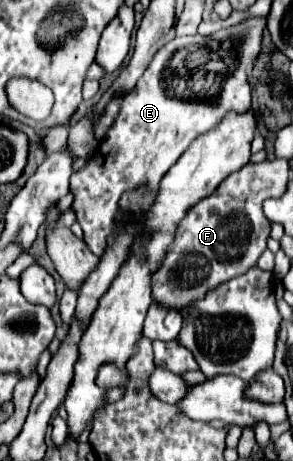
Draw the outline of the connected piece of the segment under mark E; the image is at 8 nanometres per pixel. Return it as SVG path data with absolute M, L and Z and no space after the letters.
M248 17L240 25L216 31L206 39L206 43L198 47L190 47L190 43L186 43L188 51L184 55L182 51L178 51L178 37L156 51L146 73L136 81L136 87L124 97L122 109L118 113L118 119L110 127L108 137L100 143L90 163L82 171L70 177L70 191L74 193L72 209L76 211L76 221L84 231L84 241L94 255L98 257L102 255L106 247L106 237L116 229L114 219L120 217L118 199L126 189L148 185L150 191L156 191L160 179L198 135L214 129L214 125L222 121L222 115L230 111L242 113L250 109L252 89L250 89L248 73L260 55L266 25L268 25L268 17Z

